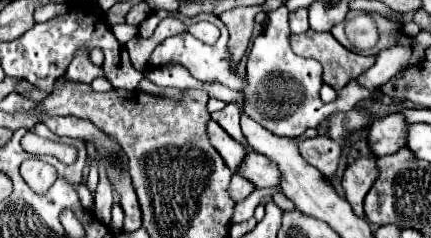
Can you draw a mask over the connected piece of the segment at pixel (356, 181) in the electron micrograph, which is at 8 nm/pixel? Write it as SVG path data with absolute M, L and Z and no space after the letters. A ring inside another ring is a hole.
M365 155L355 159L343 175L343 189L345 189L345 197L351 203L351 207L355 209L355 213L359 217L363 217L363 199L367 195L367 191L373 187L377 179L377 157L375 155Z

